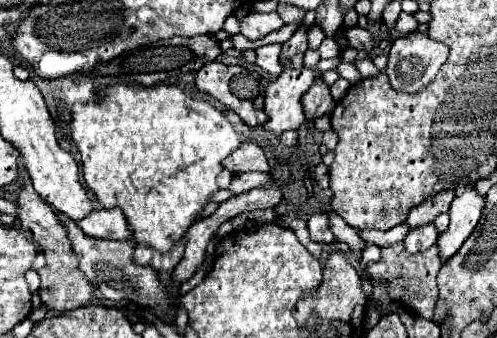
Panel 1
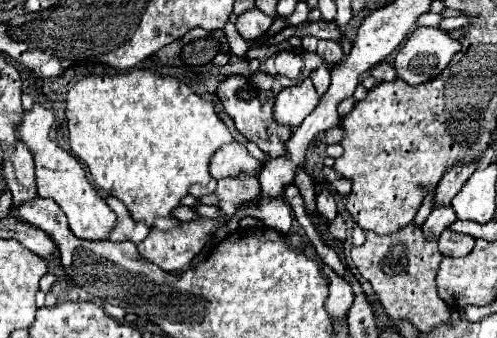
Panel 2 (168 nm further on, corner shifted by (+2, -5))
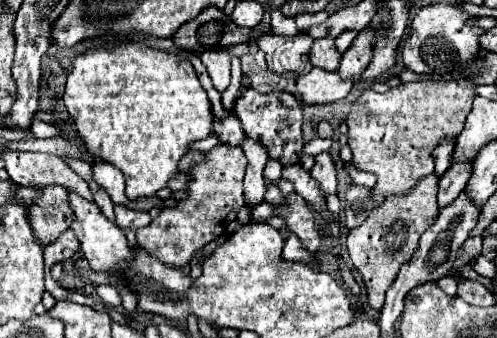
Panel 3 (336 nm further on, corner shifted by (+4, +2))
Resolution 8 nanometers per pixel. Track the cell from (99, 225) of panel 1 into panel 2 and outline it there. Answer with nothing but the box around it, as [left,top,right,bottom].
[107,197,149,243]

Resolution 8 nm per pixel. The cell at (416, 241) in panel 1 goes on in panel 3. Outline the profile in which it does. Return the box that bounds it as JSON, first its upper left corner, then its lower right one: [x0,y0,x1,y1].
[437,162,473,206]

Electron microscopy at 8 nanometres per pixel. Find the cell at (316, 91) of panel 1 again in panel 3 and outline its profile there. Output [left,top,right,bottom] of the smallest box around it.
[309,38,341,72]

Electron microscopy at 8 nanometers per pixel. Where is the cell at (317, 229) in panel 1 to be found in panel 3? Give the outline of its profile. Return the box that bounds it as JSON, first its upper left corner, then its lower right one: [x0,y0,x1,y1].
[311,152,337,196]

